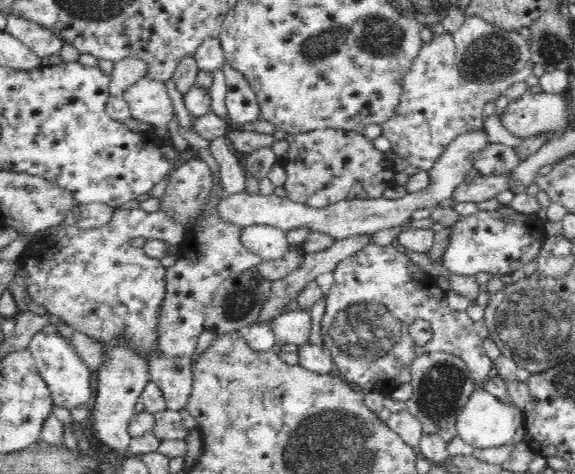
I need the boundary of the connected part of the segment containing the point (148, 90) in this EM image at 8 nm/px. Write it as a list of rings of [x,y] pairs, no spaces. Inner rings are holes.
[[[145,75],[133,85],[128,85],[122,93],[130,107],[131,117],[150,124],[153,129],[163,127],[174,119],[175,112],[167,88],[157,78]]]

